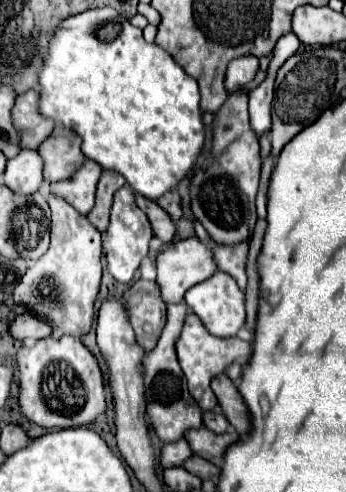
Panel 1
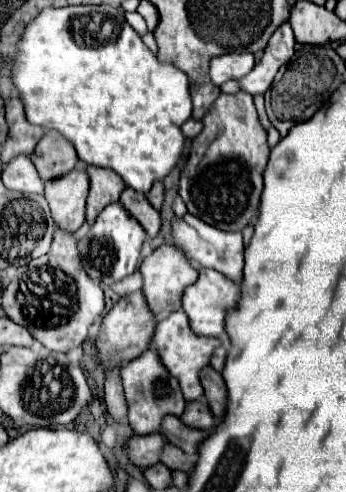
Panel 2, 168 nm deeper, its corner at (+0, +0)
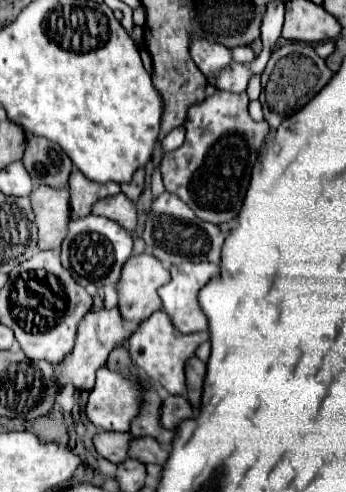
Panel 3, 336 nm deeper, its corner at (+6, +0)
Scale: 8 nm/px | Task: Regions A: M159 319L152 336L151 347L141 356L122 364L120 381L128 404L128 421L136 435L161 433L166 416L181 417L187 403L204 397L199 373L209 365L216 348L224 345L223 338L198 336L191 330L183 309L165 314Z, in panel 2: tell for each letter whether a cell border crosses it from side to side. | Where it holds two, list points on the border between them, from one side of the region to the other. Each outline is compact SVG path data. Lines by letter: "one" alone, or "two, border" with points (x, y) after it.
A: two, border (151, 347), (158, 353), (163, 366), (178, 381), (181, 393), (188, 401)

